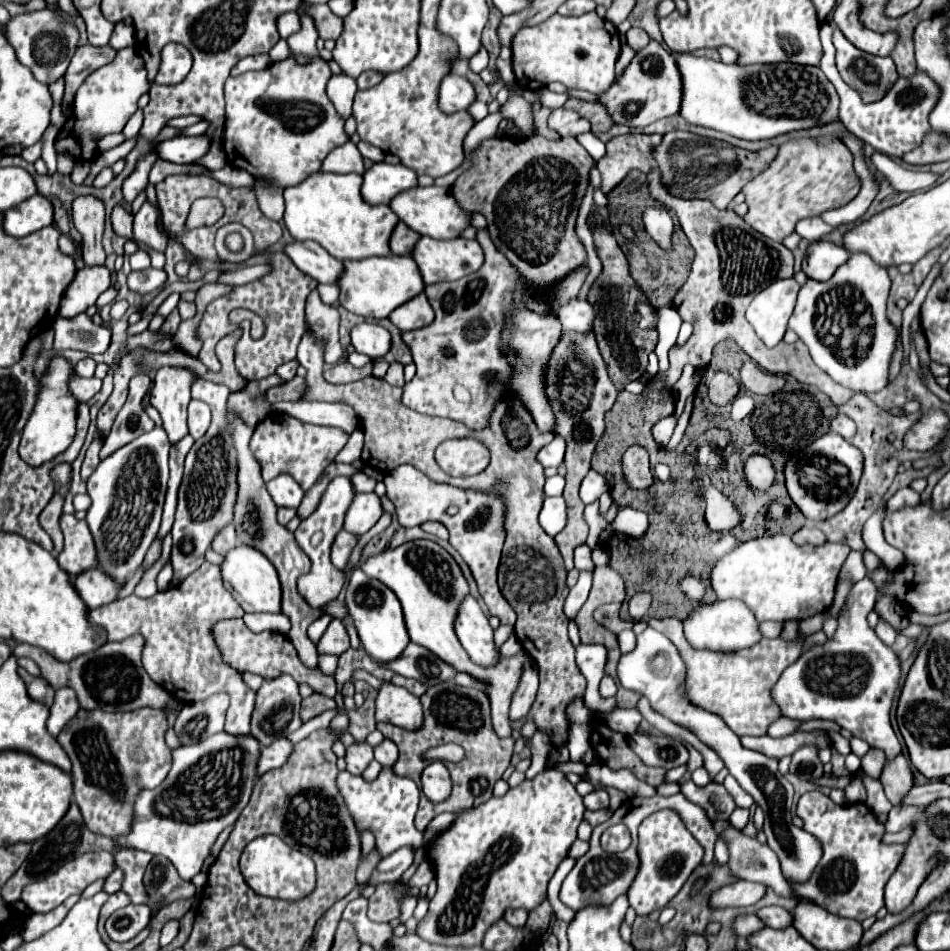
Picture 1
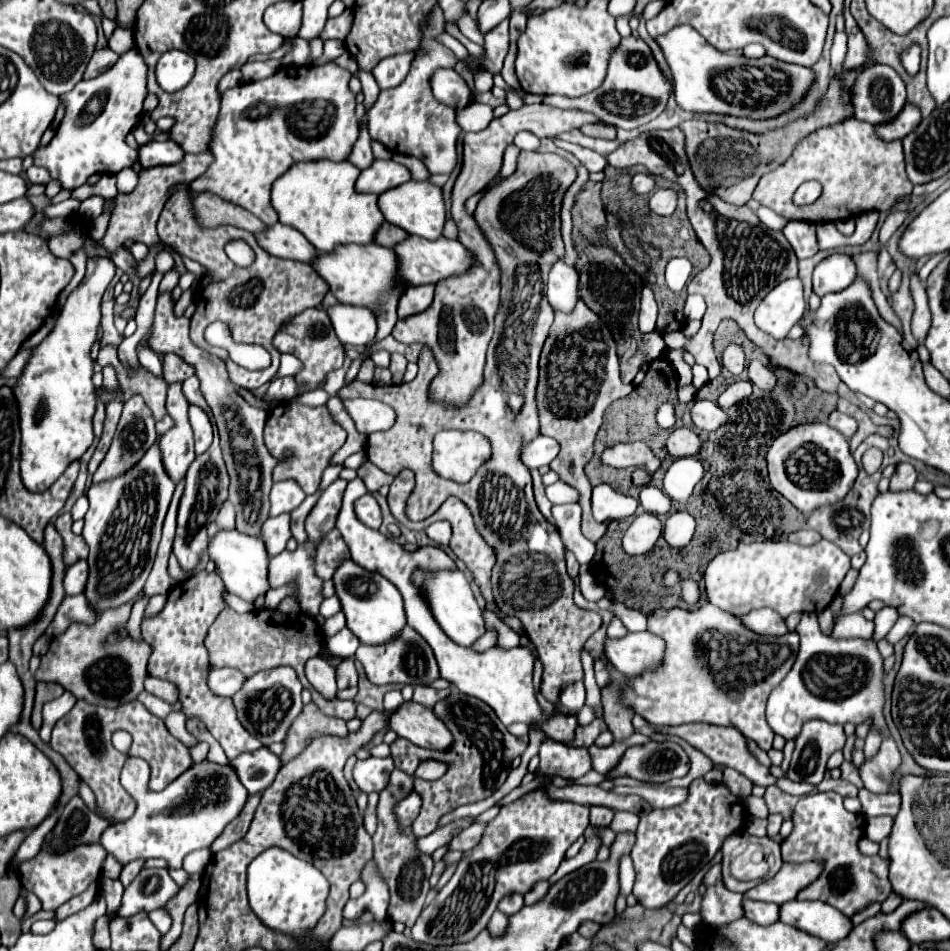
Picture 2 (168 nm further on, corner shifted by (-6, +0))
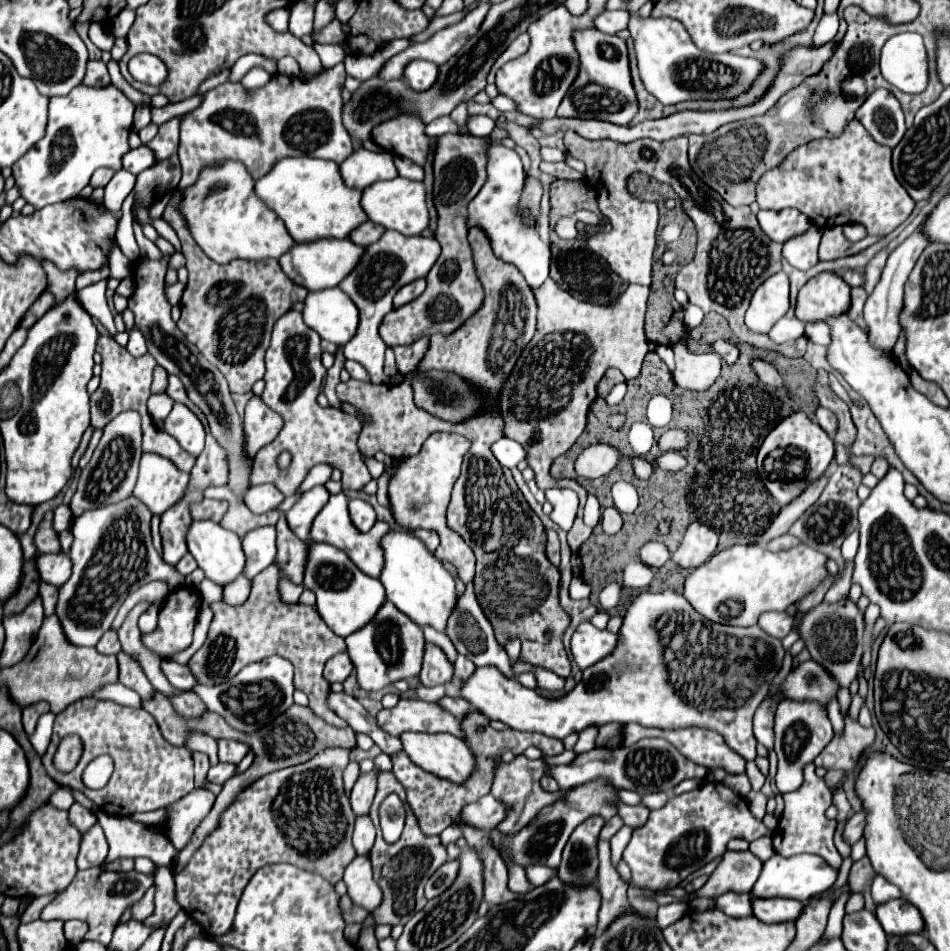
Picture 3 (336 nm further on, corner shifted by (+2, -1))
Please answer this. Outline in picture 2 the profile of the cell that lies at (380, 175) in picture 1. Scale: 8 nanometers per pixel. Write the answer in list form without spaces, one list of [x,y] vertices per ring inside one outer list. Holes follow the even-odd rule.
[[[374,159],[374,163],[360,173],[360,177],[356,181],[356,191],[380,195],[410,179],[412,179],[412,175],[404,165],[400,165],[392,159],[388,159],[388,161]]]

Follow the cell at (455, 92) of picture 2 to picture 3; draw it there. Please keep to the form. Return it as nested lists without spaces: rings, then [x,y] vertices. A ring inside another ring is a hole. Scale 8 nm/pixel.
[[[412,60],[404,66],[404,80],[414,90],[428,90],[438,76],[438,66],[428,60]]]

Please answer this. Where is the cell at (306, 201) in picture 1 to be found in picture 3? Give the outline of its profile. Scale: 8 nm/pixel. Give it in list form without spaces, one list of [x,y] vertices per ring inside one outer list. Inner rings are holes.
[[[282,158],[270,174],[254,182],[254,192],[268,204],[286,224],[296,242],[312,242],[316,238],[348,238],[348,234],[364,224],[368,216],[360,206],[362,192],[344,186],[338,164],[318,158]]]

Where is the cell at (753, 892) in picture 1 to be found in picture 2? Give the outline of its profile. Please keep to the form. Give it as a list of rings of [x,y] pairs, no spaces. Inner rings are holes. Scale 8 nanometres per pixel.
[[[784,863],[782,869],[772,879],[766,879],[756,887],[748,889],[748,895],[744,897],[752,901],[784,905],[786,901],[792,901],[804,885],[812,883],[820,875],[820,871],[822,871],[820,863],[804,863],[804,865]]]

